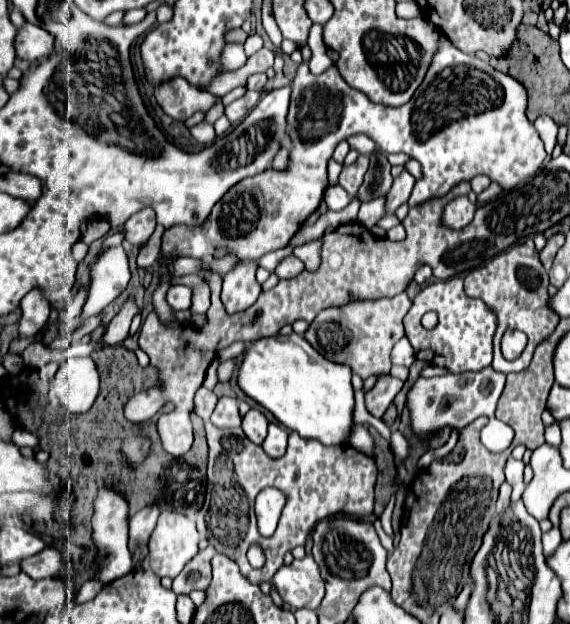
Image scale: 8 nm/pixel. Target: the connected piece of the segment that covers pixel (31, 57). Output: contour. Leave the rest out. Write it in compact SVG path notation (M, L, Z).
M26 23L24 27L18 29L16 37L16 57L26 59L26 61L36 61L36 59L46 59L56 51L58 41L52 37L46 29Z

